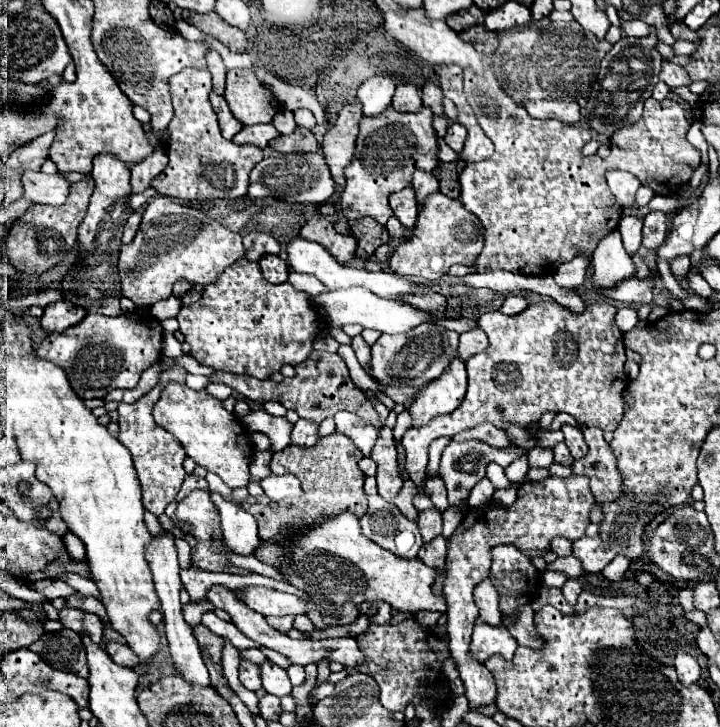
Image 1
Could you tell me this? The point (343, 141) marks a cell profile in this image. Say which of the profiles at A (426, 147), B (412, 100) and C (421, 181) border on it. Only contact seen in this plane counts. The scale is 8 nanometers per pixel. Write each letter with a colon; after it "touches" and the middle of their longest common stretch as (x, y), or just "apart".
A: touches (353, 151)
B: apart
C: apart

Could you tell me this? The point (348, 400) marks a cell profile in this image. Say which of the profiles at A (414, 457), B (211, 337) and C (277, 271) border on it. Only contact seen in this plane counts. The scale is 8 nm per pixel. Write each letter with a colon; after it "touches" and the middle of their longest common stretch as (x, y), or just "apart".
A: apart
B: touches (243, 374)
C: apart

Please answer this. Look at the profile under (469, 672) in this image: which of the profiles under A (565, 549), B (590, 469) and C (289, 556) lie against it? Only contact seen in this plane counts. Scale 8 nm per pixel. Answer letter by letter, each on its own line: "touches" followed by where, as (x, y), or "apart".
A: touches (558, 536)
B: touches (588, 485)
C: touches (447, 603)

